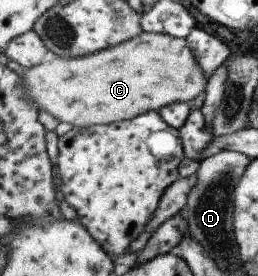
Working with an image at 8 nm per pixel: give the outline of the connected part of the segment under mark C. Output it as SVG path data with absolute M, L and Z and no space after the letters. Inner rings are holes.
M144 32L139 38L131 39L130 42L121 43L116 47L109 47L107 50L84 56L83 58L65 58L58 55L53 55L48 62L44 62L35 68L29 70L28 74L23 77L25 79L25 88L27 92L35 97L35 102L39 105L41 110L46 110L60 122L69 122L73 126L99 126L102 124L111 124L116 122L126 122L126 119L136 119L138 115L142 113L148 113L148 111L162 110L162 107L167 108L168 105L174 106L177 103L194 101L198 99L204 91L207 91L211 79L207 74L207 71L203 68L200 63L199 57L195 54L191 43L188 38L179 38L170 34L161 34L156 32Z

